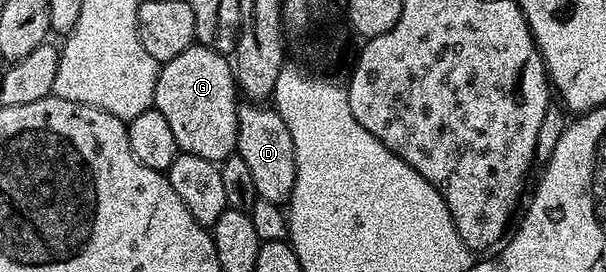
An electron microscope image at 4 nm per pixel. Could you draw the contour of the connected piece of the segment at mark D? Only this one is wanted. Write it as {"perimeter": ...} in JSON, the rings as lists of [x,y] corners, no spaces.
{"perimeter":[[[260,102],[241,103],[237,107],[236,117],[238,118],[236,152],[246,161],[250,169],[257,197],[279,204],[285,203],[291,196],[296,181],[294,138],[290,138],[290,130],[286,130],[286,122],[282,122],[275,107],[265,106]]]}

